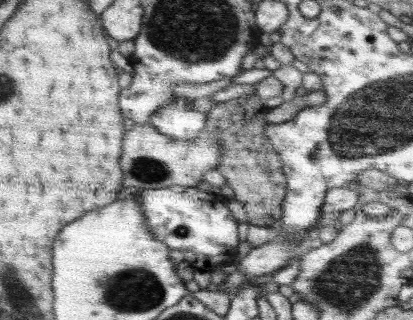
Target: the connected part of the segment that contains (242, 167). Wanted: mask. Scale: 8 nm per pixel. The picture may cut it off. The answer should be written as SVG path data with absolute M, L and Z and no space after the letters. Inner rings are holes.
M259 96L237 97L219 102L205 115L206 125L203 133L222 147L222 159L216 168L226 179L238 202L243 203L247 213L248 225L270 227L282 217L282 203L286 197L286 180L281 172L279 157L264 135L265 114L270 109L262 103Z

